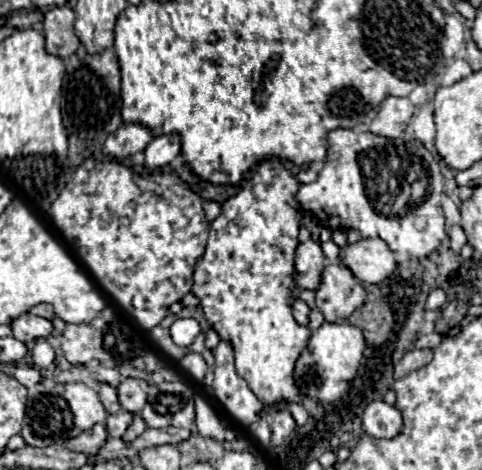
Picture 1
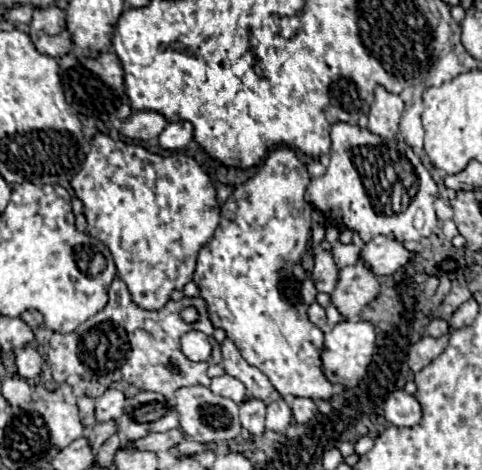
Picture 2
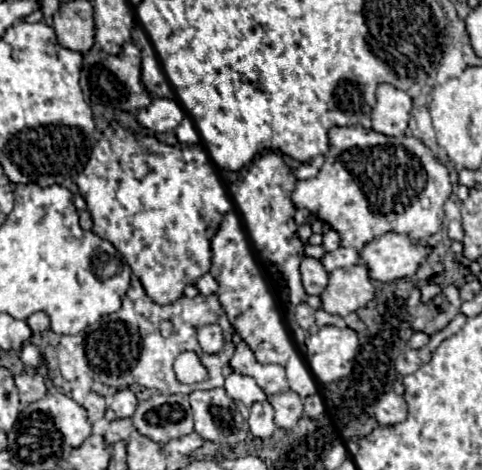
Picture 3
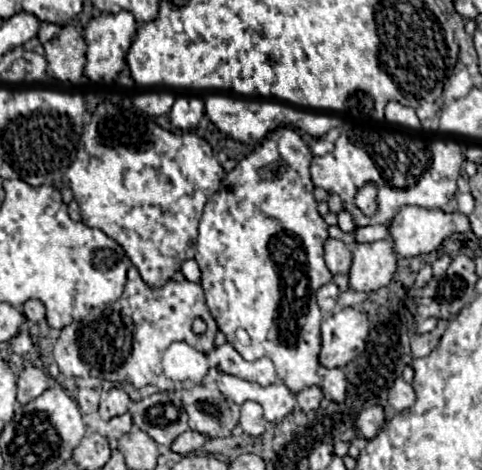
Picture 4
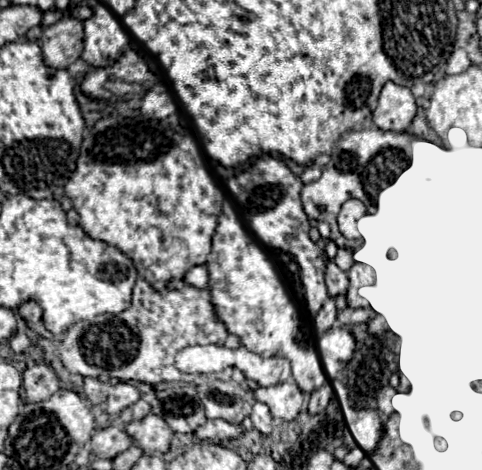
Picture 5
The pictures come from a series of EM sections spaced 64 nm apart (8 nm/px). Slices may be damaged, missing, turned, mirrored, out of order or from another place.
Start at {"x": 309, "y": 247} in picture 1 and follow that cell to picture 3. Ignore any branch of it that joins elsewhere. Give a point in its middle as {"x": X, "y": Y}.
{"x": 315, "y": 278}

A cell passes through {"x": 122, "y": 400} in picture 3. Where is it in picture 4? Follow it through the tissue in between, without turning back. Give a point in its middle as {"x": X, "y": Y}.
{"x": 117, "y": 401}

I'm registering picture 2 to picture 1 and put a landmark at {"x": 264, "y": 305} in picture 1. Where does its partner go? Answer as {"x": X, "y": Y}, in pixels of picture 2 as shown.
{"x": 272, "y": 306}

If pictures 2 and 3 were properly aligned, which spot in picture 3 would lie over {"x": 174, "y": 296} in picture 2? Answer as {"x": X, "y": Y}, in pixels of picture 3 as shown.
{"x": 191, "y": 292}

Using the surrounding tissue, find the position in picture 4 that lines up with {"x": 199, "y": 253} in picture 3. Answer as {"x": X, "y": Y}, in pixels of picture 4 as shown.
{"x": 188, "y": 241}

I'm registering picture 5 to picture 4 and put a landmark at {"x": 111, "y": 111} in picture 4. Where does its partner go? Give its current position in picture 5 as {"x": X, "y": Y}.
{"x": 110, "y": 127}

